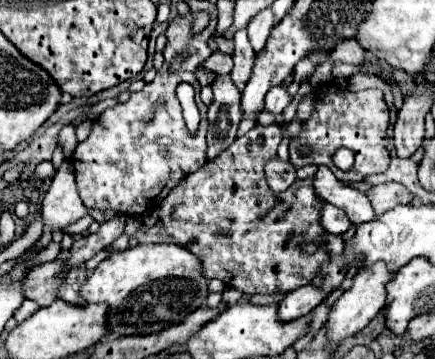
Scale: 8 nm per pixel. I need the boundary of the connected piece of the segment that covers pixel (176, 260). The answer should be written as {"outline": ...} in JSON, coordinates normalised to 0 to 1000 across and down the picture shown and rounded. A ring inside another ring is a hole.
{"outline":[[[372,674],[372,680],[317,680],[313,691],[294,691],[276,708],[257,708],[234,724],[221,752],[198,774],[184,802],[184,825],[198,847],[244,847],[244,914],[262,936],[331,936],[372,925],[400,903],[414,903],[432,875],[474,847],[478,830],[478,786],[460,758],[460,730],[446,708],[437,708],[414,680]]]}

